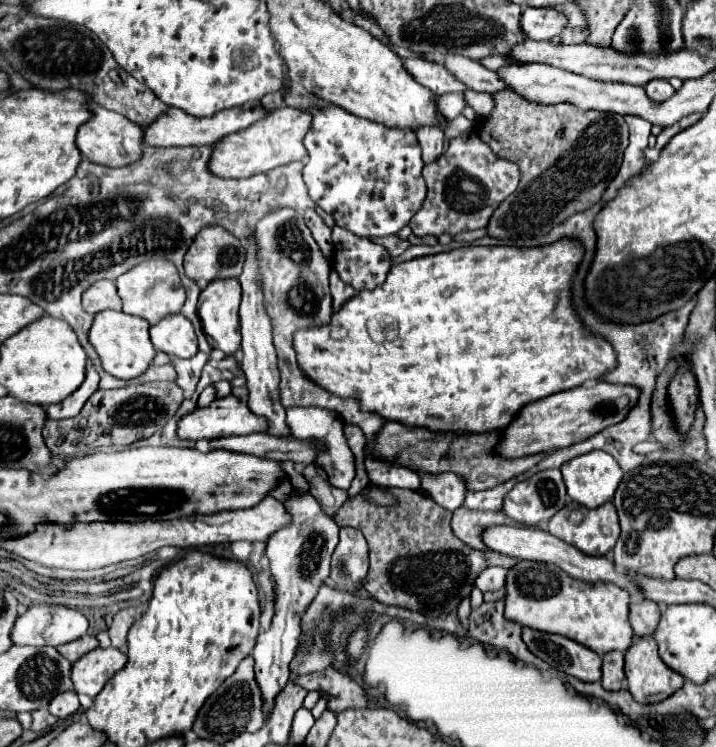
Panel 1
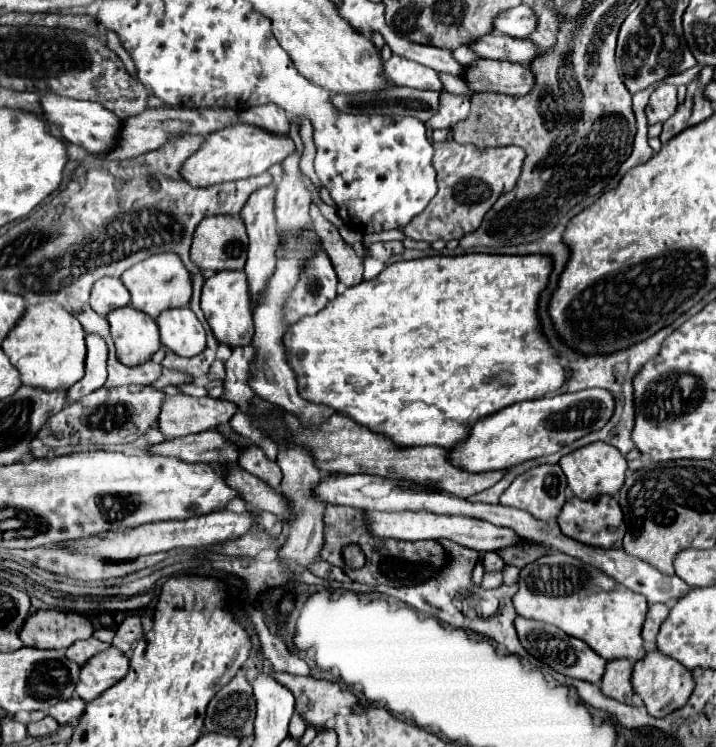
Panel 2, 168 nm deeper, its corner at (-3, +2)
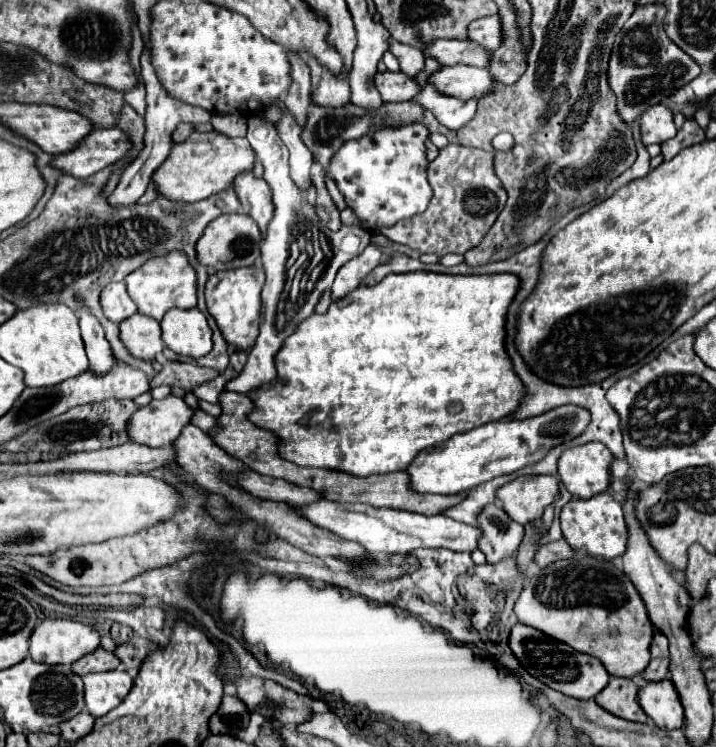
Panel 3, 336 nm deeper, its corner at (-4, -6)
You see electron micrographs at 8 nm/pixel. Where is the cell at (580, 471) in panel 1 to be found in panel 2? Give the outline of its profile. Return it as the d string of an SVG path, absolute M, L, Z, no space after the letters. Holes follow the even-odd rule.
M594 442L594 446L578 448L566 456L562 456L558 464L566 474L570 490L580 500L592 500L592 498L598 498L604 494L614 496L622 488L624 474L628 470L626 458L622 454L618 454L618 450L614 450L614 446L606 446L604 442Z

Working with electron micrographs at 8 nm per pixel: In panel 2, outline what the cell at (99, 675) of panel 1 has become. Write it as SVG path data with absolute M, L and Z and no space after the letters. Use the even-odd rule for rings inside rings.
M114 646L92 656L80 668L80 680L76 684L76 694L90 702L98 698L106 688L116 684L128 674L128 658Z

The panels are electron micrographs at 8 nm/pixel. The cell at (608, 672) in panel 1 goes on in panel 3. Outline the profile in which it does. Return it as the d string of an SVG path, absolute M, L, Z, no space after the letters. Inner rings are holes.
M609 678L609 684L595 696L595 702L611 712L613 716L631 720L631 722L647 722L647 714L637 702L637 684L629 678Z

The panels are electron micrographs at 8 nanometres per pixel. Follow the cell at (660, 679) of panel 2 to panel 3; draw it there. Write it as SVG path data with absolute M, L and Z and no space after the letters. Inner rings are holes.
M671 680L651 682L639 690L639 704L661 730L677 730L683 726L683 706Z

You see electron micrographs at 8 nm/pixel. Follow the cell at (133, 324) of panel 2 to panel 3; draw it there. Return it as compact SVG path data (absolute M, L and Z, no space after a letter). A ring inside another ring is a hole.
M133 314L121 322L121 340L133 356L143 360L155 360L163 350L159 322L145 314Z

